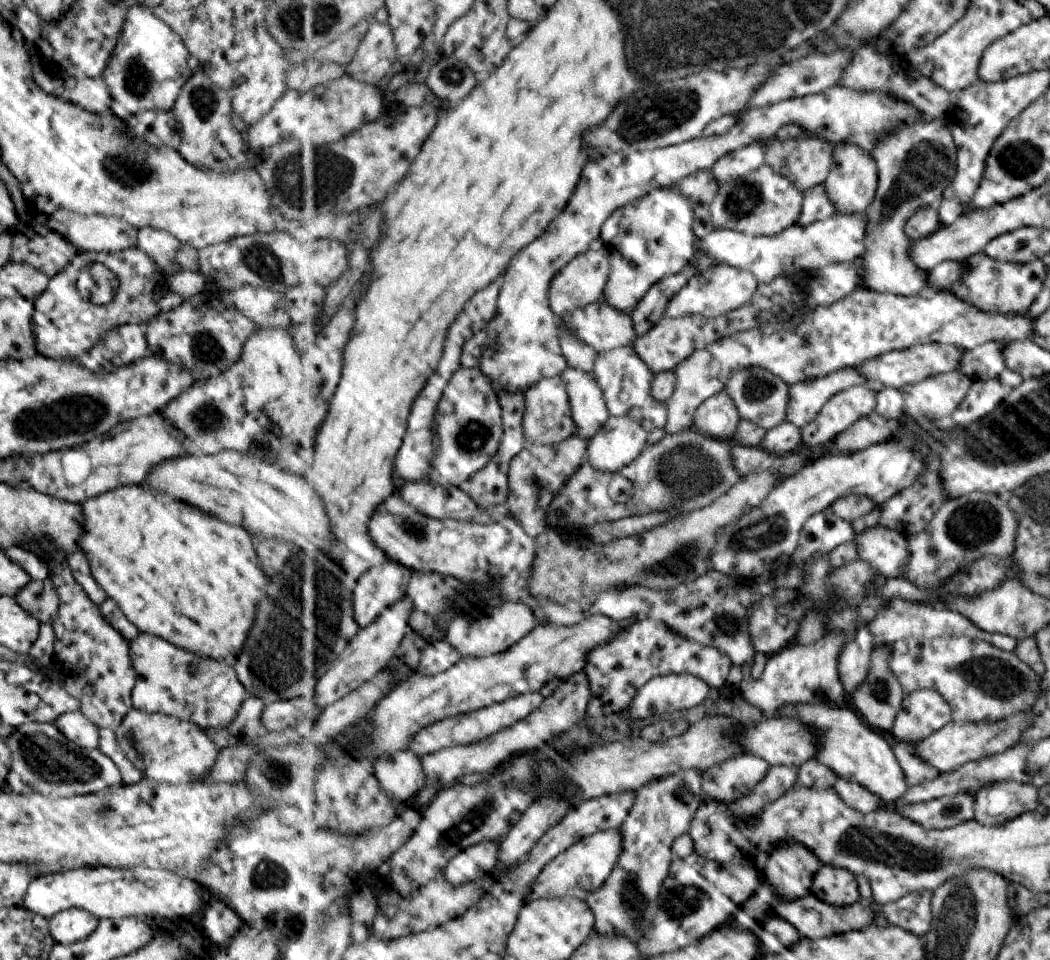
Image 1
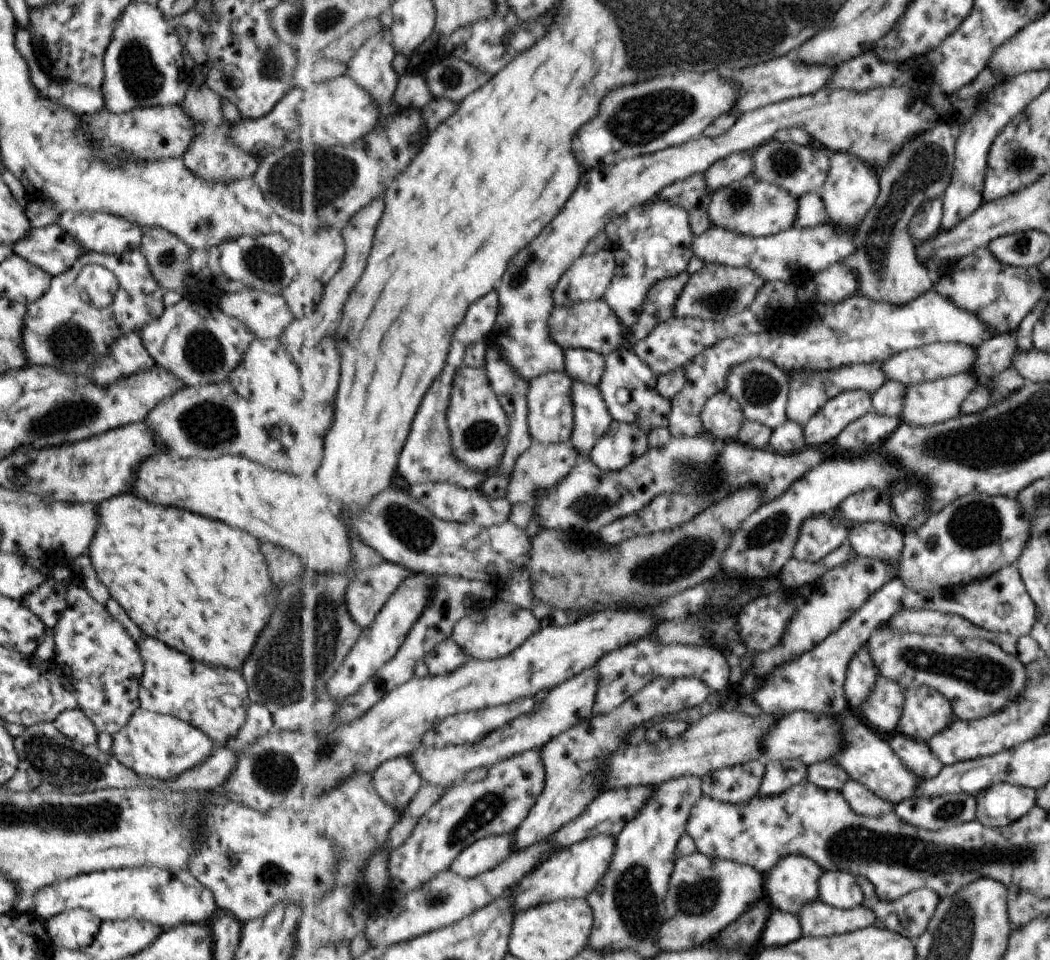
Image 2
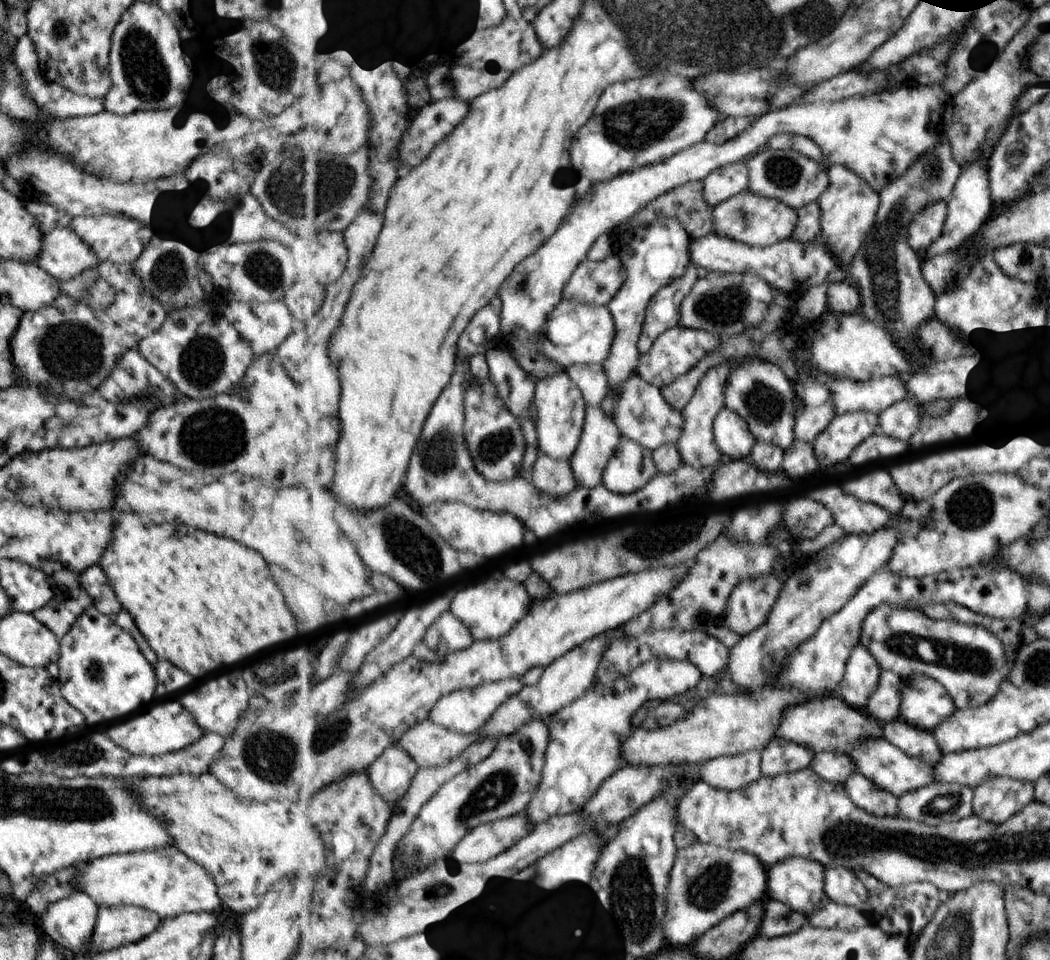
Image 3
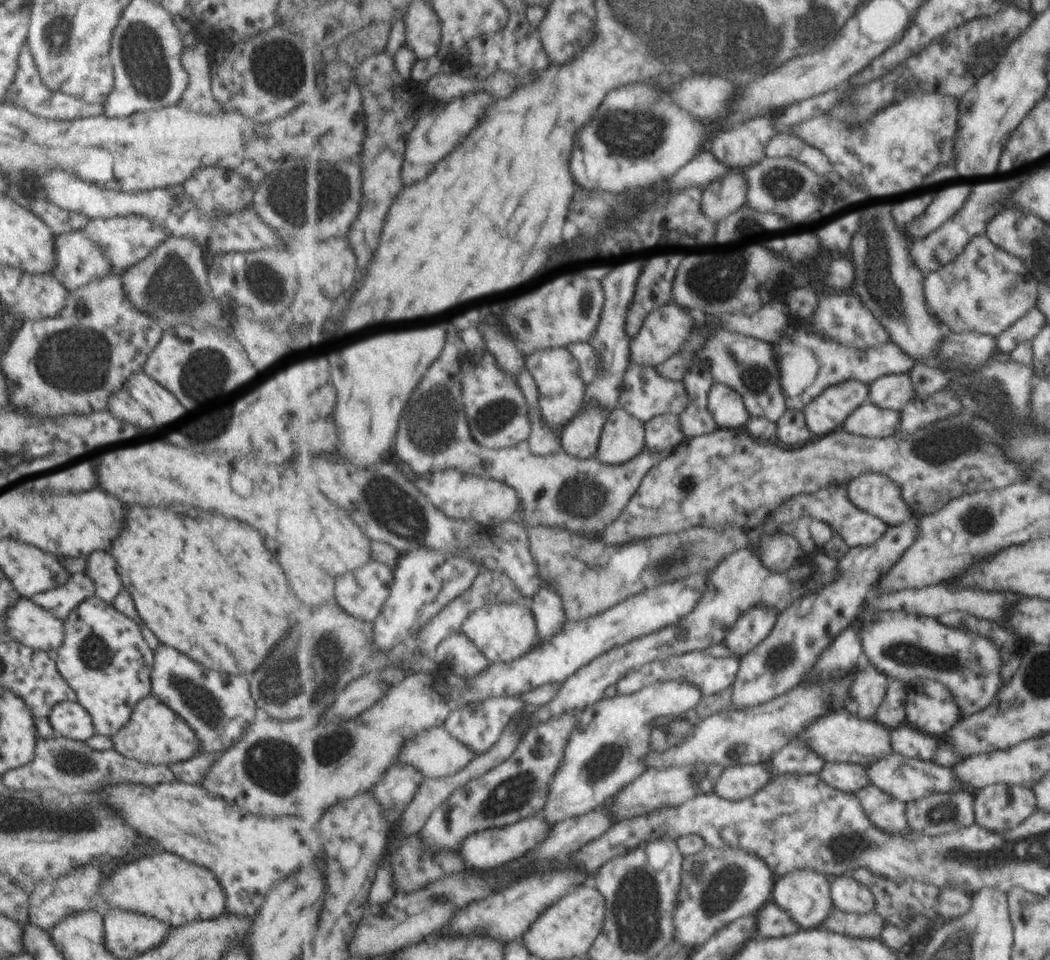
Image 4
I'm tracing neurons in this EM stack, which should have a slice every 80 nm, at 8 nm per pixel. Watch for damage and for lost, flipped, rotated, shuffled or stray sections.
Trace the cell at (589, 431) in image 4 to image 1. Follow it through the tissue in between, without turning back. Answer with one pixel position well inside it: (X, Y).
(590, 407)

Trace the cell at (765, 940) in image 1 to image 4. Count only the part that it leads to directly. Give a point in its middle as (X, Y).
(774, 922)

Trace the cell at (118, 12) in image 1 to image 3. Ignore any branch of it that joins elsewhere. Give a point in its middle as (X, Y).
(71, 25)

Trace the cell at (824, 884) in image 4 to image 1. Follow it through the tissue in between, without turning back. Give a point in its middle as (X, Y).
(791, 872)

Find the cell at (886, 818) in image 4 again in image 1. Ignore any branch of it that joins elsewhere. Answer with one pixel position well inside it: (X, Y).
(855, 795)

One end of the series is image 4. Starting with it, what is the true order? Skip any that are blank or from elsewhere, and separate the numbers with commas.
4, 3, 2, 1

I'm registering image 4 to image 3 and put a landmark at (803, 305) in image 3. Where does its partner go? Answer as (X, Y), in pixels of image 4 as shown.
(795, 280)

